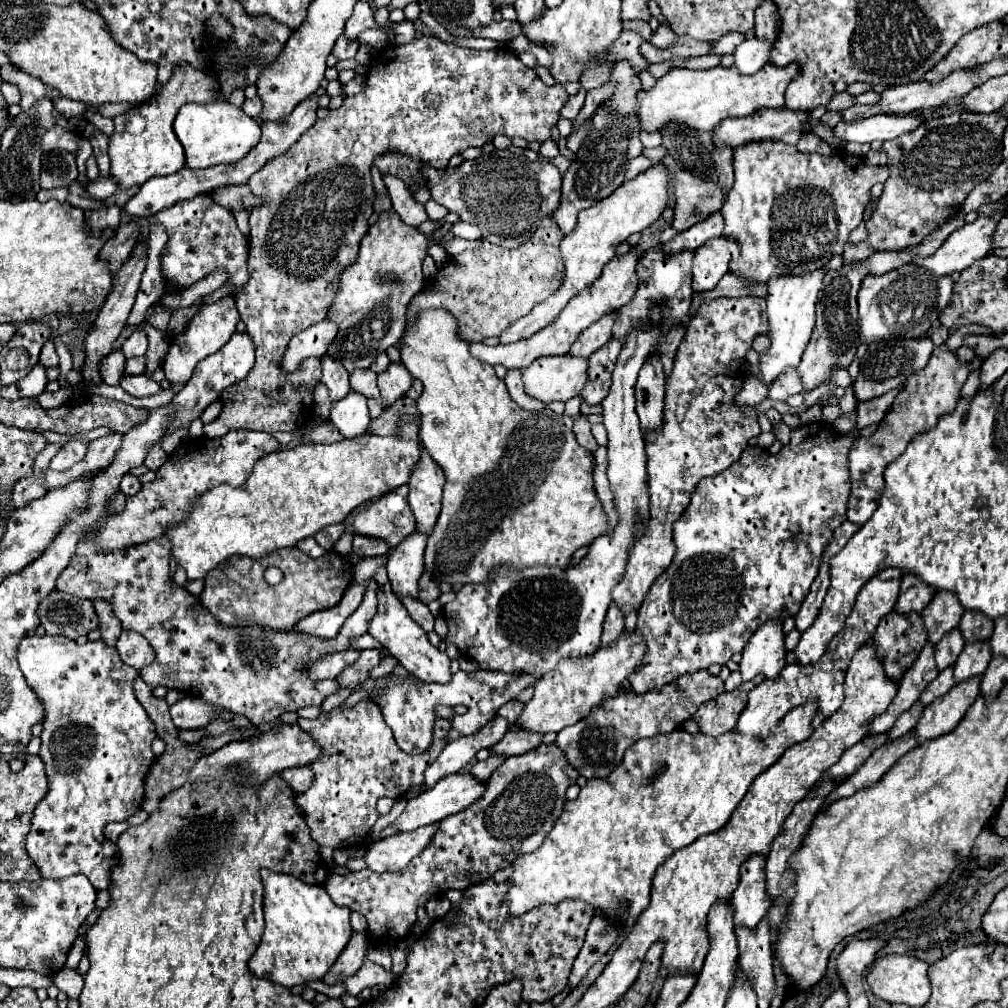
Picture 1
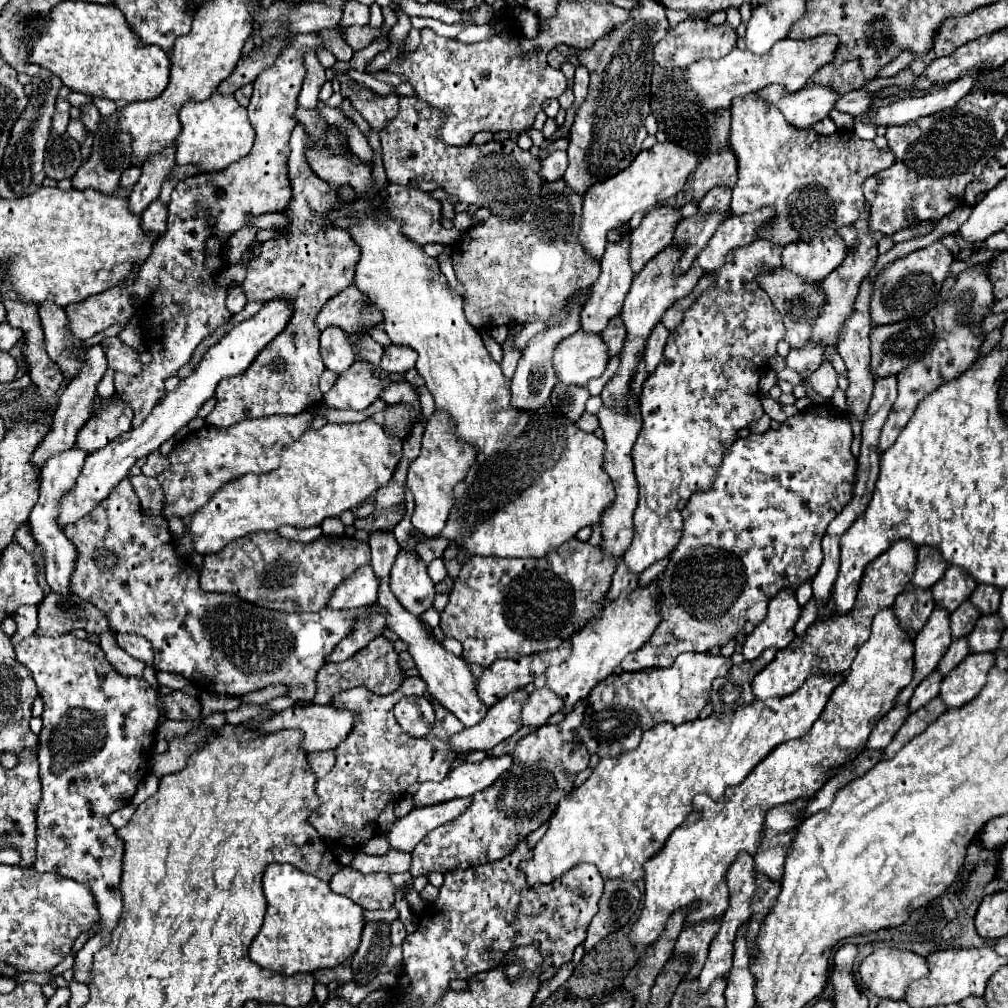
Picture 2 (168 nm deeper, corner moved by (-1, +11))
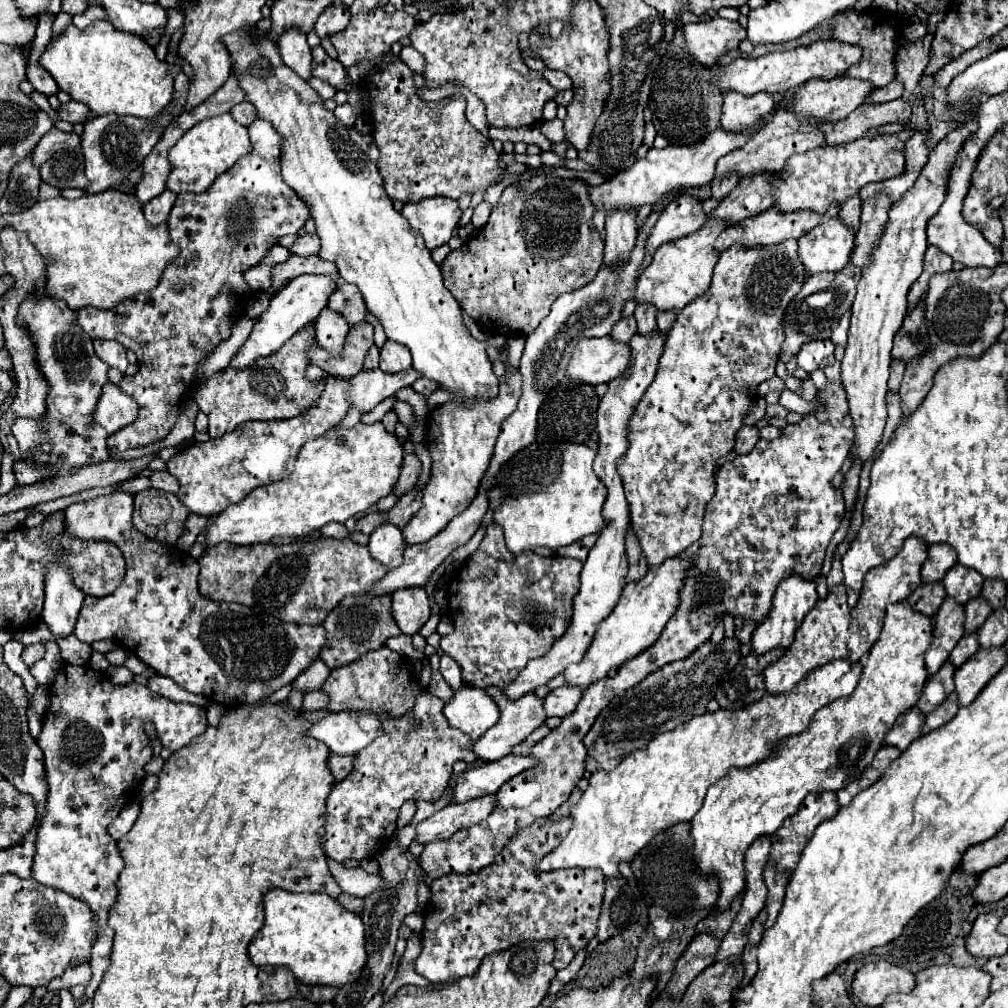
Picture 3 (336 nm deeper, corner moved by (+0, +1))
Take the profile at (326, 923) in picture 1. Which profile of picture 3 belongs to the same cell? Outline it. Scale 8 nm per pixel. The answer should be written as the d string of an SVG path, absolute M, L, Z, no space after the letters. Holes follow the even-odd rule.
M271 888L263 896L265 924L249 944L249 958L253 964L283 966L303 984L343 986L353 982L365 960L365 934L359 914L339 906L329 894L287 892Z

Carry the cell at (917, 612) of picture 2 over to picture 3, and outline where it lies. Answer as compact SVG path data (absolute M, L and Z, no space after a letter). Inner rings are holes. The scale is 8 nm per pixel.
M941 582L921 584L921 586L917 586L917 590L913 590L913 594L907 598L907 604L909 604L915 612L931 618L933 614L937 614L937 610L939 610L941 602L945 600L945 596L947 596L947 594L945 594L945 588L943 588Z

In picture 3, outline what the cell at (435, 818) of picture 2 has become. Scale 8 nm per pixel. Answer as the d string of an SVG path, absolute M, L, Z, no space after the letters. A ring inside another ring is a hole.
M495 796L477 798L477 802L463 802L463 804L449 804L443 810L435 812L433 816L425 818L415 828L415 842L427 844L433 840L451 838L457 830L469 828L491 814L495 808Z

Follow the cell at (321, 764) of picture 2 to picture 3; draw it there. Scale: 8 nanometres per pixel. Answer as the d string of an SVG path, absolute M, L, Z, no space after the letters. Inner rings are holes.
M339 754L329 756L327 766L329 766L335 782L341 782L351 772L351 762L353 762L353 756L339 756Z

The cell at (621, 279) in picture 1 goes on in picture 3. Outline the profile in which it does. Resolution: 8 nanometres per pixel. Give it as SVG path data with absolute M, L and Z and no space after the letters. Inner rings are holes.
M677 196L663 208L659 220L649 232L649 238L645 242L645 252L655 254L655 250L661 244L693 234L703 226L703 222L705 222L705 212L701 210L701 202L697 198Z

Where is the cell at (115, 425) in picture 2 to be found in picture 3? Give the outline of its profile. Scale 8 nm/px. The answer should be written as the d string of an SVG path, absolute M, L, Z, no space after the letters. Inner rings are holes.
M107 382L103 386L101 398L97 402L95 414L93 414L95 424L103 426L107 430L107 434L115 434L117 430L133 424L137 420L137 402L123 394L119 390L119 386Z

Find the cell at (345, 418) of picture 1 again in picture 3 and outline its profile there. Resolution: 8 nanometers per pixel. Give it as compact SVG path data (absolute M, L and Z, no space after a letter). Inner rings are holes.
M413 368L401 374L385 374L381 370L371 370L371 372L361 370L359 374L347 380L349 388L345 390L345 396L349 398L353 408L359 408L363 414L367 414L385 398L395 396L399 388L411 386L419 376L421 374Z

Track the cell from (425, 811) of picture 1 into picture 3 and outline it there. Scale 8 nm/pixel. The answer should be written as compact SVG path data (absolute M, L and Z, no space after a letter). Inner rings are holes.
M507 754L495 762L485 762L475 768L469 768L459 776L451 790L451 804L469 802L473 798L481 798L485 794L495 794L507 780L529 770L537 762L529 756L513 756Z

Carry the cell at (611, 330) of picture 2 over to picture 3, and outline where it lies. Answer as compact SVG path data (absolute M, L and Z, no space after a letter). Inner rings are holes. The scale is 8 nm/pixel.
M631 316L631 318L621 318L621 320L613 326L613 330L611 330L609 336L611 336L615 342L629 344L629 340L635 336L635 332L637 332L637 324L635 324L635 318Z

